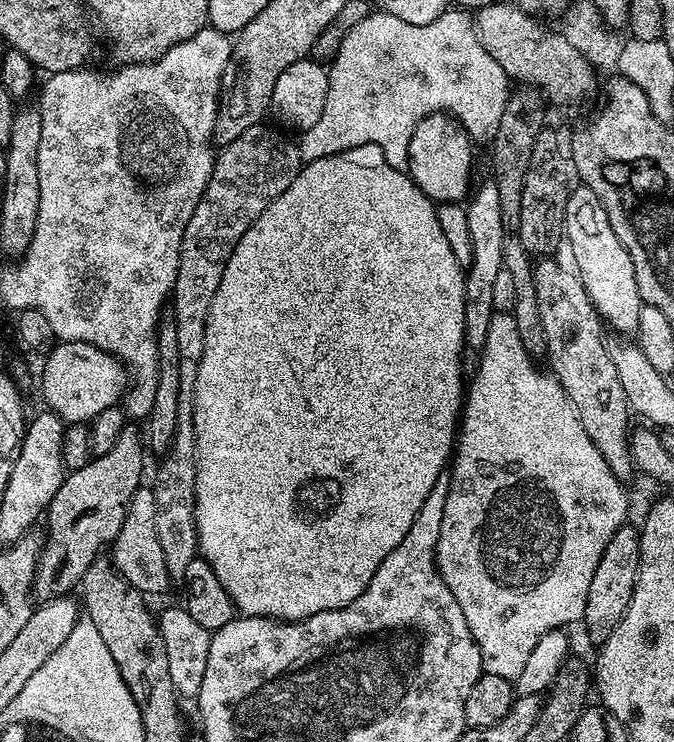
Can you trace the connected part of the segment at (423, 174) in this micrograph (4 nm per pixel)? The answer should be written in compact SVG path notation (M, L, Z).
M436 112L432 116L422 118L414 130L414 138L410 138L406 171L412 177L412 181L434 202L460 200L467 194L468 187L472 184L472 140L464 128L467 127L451 115Z

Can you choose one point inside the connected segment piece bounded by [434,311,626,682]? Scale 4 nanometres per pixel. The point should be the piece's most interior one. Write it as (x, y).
(523, 482)

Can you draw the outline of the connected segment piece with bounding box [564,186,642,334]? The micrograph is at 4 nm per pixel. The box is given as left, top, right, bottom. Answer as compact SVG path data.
M587 186L573 187L564 207L564 234L566 244L572 247L575 271L586 290L588 300L596 307L601 321L616 332L635 334L642 307L634 262L626 246L615 233L614 226L604 209L604 201Z

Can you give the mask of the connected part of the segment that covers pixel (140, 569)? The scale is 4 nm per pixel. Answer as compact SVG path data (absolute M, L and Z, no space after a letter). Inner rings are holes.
M148 486L137 488L130 498L128 509L122 522L122 530L113 538L110 545L112 551L111 567L130 586L145 594L151 592L164 592L170 586L167 564L163 560L163 550L158 542L158 527L155 525L157 503L153 489Z

